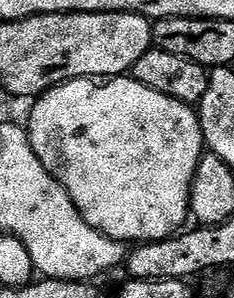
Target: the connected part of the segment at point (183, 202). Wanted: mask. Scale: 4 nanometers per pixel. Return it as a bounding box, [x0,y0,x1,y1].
[25,75,205,243]

